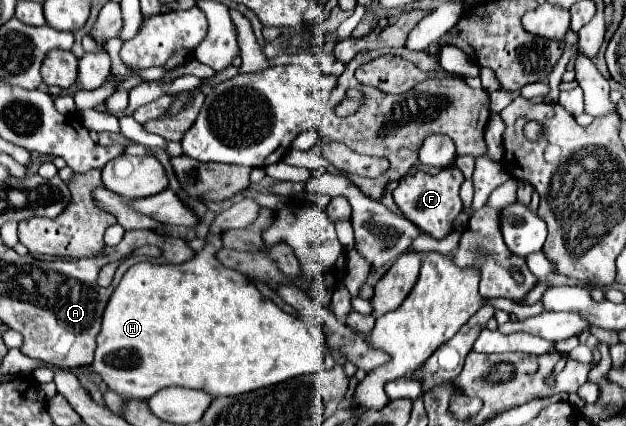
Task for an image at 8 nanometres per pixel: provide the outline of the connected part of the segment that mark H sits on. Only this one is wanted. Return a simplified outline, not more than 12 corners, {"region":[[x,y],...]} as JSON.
{"region":[[244,198],[108,300],[94,372],[124,400],[238,396],[324,370],[306,324],[216,260]]}

